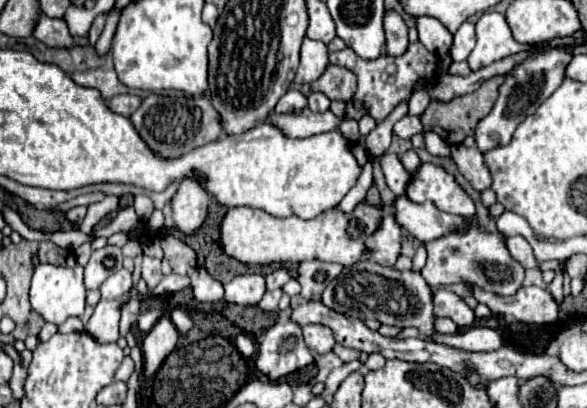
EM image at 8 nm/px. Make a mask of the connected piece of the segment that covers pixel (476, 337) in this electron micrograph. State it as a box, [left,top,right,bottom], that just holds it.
[423,326,505,352]

